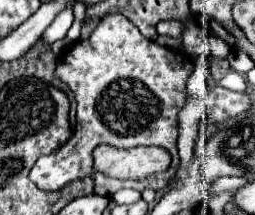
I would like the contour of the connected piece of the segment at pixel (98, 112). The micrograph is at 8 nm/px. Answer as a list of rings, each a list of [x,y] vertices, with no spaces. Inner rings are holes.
[[[103,16],[89,40],[71,44],[57,58],[57,76],[73,90],[77,100],[77,124],[73,136],[63,148],[59,148],[59,152],[41,156],[35,162],[29,174],[31,180],[41,190],[59,190],[71,180],[93,176],[95,194],[105,198],[121,188],[135,188],[139,192],[151,188],[159,194],[165,192],[175,180],[181,162],[177,154],[177,114],[187,102],[187,92],[183,92],[183,88],[191,72],[193,64],[185,54],[151,42],[127,22],[125,16]],[[99,144],[125,150],[135,146],[161,146],[171,154],[173,162],[169,170],[152,176],[149,182],[121,182],[93,172],[91,152]]]

